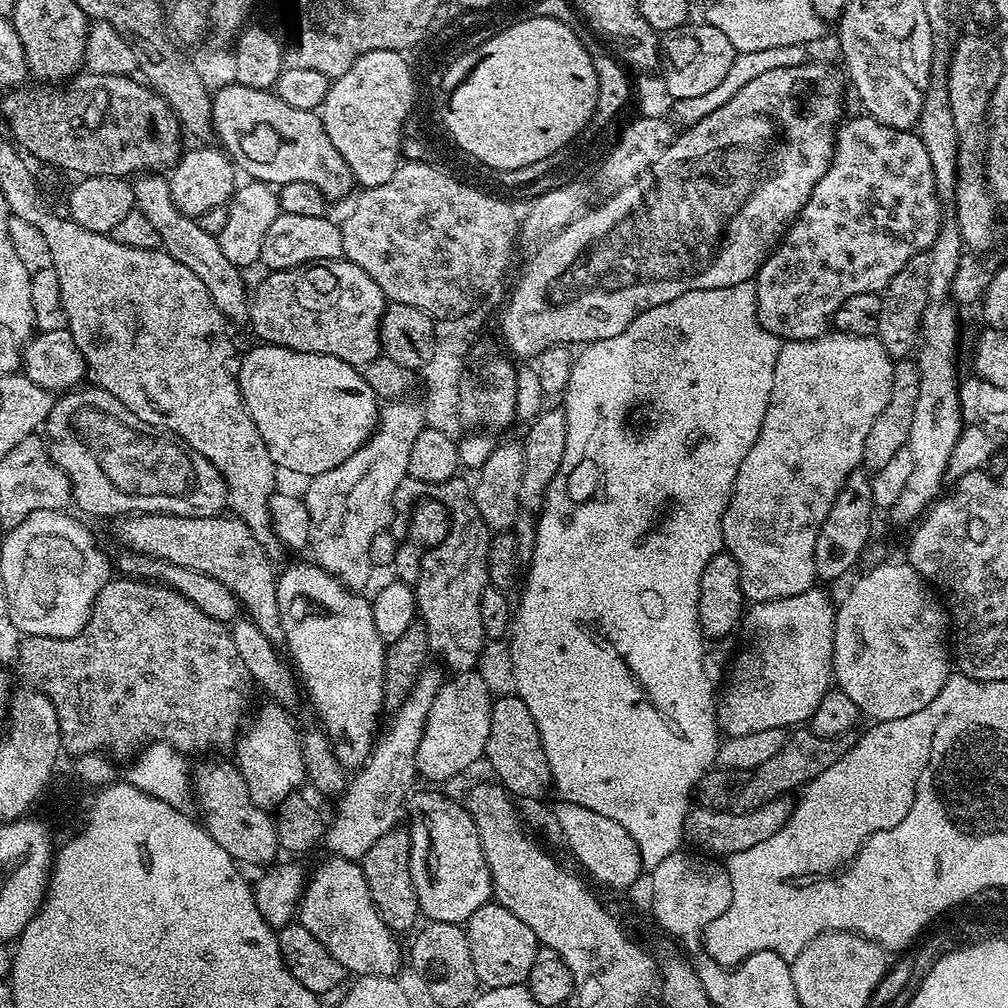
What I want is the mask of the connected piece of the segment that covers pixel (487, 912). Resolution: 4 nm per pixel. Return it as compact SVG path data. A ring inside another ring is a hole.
M489 902L470 914L466 931L470 942L470 958L474 958L474 974L485 989L514 986L527 981L530 966L534 966L538 941L534 930L530 930L526 922L510 914L506 906Z

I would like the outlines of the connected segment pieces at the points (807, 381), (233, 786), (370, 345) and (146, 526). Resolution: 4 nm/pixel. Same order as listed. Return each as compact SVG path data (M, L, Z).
M829 330L818 338L785 340L781 343L778 358L774 362L774 386L770 386L770 406L766 406L762 430L758 430L758 438L754 446L750 446L750 454L746 454L746 458L742 458L742 466L738 466L738 478L734 482L726 514L722 518L724 548L734 558L734 562L738 562L745 601L761 604L767 600L790 598L790 594L802 594L817 583L818 577L814 570L814 542L818 542L818 530L822 530L822 522L826 522L826 514L830 514L830 506L834 506L834 498L838 498L846 478L850 478L850 474L861 467L862 446L866 446L866 434L870 434L874 418L878 418L878 414L882 414L886 407L886 402L890 402L893 363L893 357L889 356L882 342L875 336L855 336Z
M204 760L197 768L195 765L191 769L194 800L200 803L204 829L214 842L218 842L218 846L222 846L222 850L226 850L226 854L230 854L232 860L241 865L271 865L277 859L276 852L281 851L275 819L265 809L254 806L239 767L228 760Z
M317 260L314 264L303 264L297 268L272 270L250 296L248 320L256 331L256 340L265 344L277 344L295 352L326 354L342 358L342 362L363 366L374 362L382 355L380 347L380 319L384 316L386 297L383 290L354 262Z
M141 512L121 516L115 524L116 536L124 543L125 549L218 578L222 586L236 595L243 611L262 634L266 634L273 642L283 641L284 631L278 614L276 593L277 569L272 569L275 568L273 561L269 560L258 538L254 538L252 531L242 521L228 514L186 518L161 512Z

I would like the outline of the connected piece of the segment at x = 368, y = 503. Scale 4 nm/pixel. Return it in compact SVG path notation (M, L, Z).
M401 398L397 400L389 401L385 403L380 410L380 414L377 417L376 429L373 432L371 438L359 448L358 451L355 451L350 458L346 459L345 462L342 462L341 466L334 467L333 470L328 470L324 474L316 475L311 477L311 480L307 483L309 484L306 493L304 493L304 499L307 502L307 509L310 510L310 544L309 551L313 552L313 559L315 563L319 565L320 568L324 568L332 576L339 576L340 581L343 582L345 586L351 589L354 592L363 593L367 591L366 589L371 580L372 580L372 571L374 571L374 565L372 559L370 558L370 543L374 540L374 535L378 532L387 529L393 518L393 496L394 491L398 488L400 482L402 482L405 477L408 475L408 468L410 462L410 453L411 447L414 446L415 439L418 438L425 425L424 421L424 410L423 407L417 402L410 402L408 398Z

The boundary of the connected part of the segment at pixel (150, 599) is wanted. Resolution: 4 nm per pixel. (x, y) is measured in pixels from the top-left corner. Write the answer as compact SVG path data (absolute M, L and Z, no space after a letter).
M139 578L109 579L106 586L98 594L92 604L92 613L86 626L74 638L46 638L45 636L24 636L20 642L20 649L14 661L15 667L20 667L20 676L25 680L29 689L46 694L50 702L56 707L58 726L60 727L60 743L63 751L79 758L89 754L105 754L113 752L116 756L124 756L137 746L143 746L153 740L166 742L177 748L179 752L204 752L207 748L224 748L235 745L241 731L240 719L244 716L244 707L248 704L248 695L253 685L238 650L232 641L231 631L221 621L210 618L198 610L186 597L175 592L159 582L149 582Z

